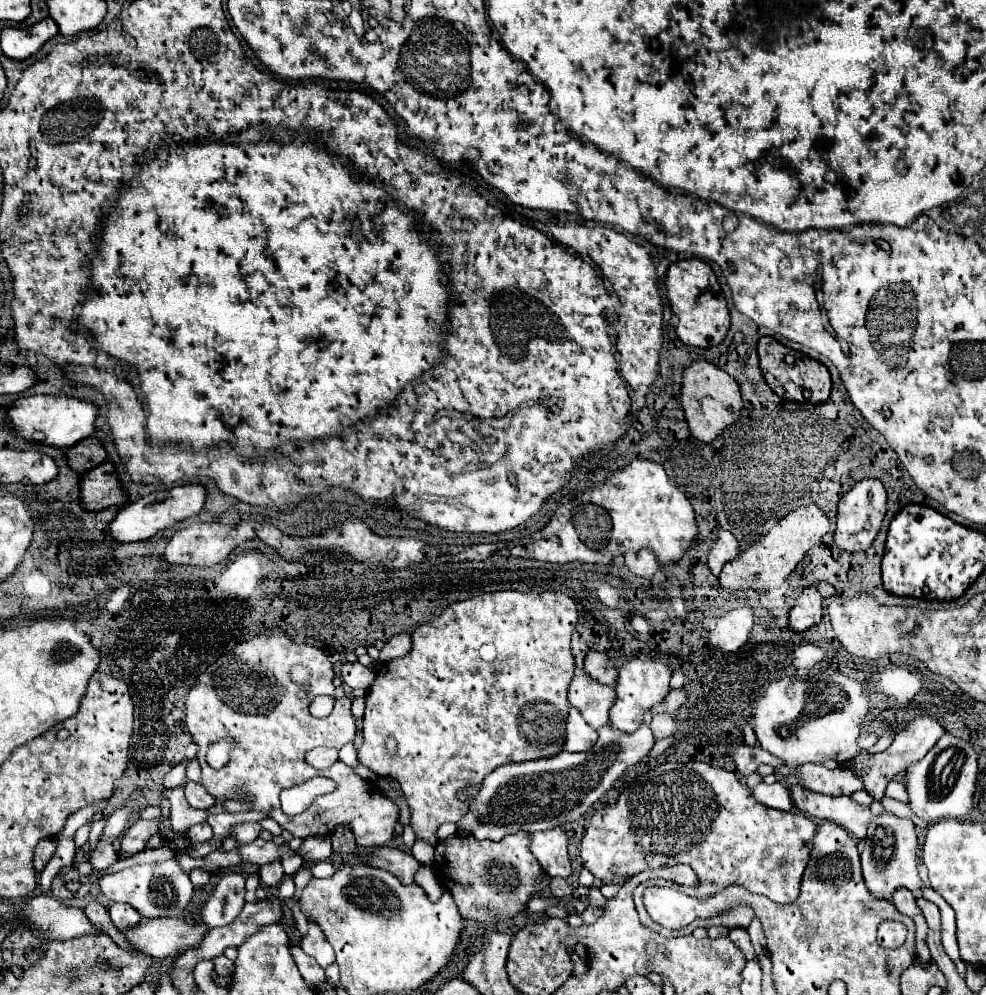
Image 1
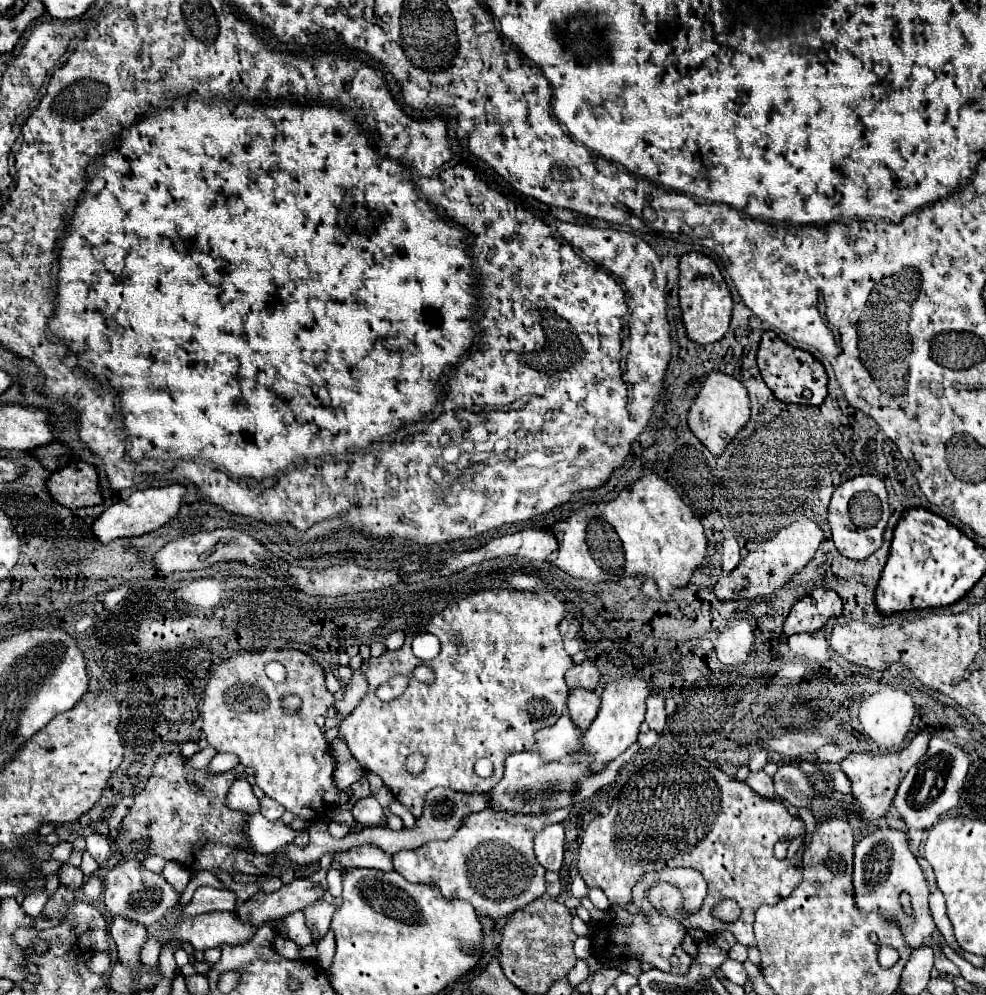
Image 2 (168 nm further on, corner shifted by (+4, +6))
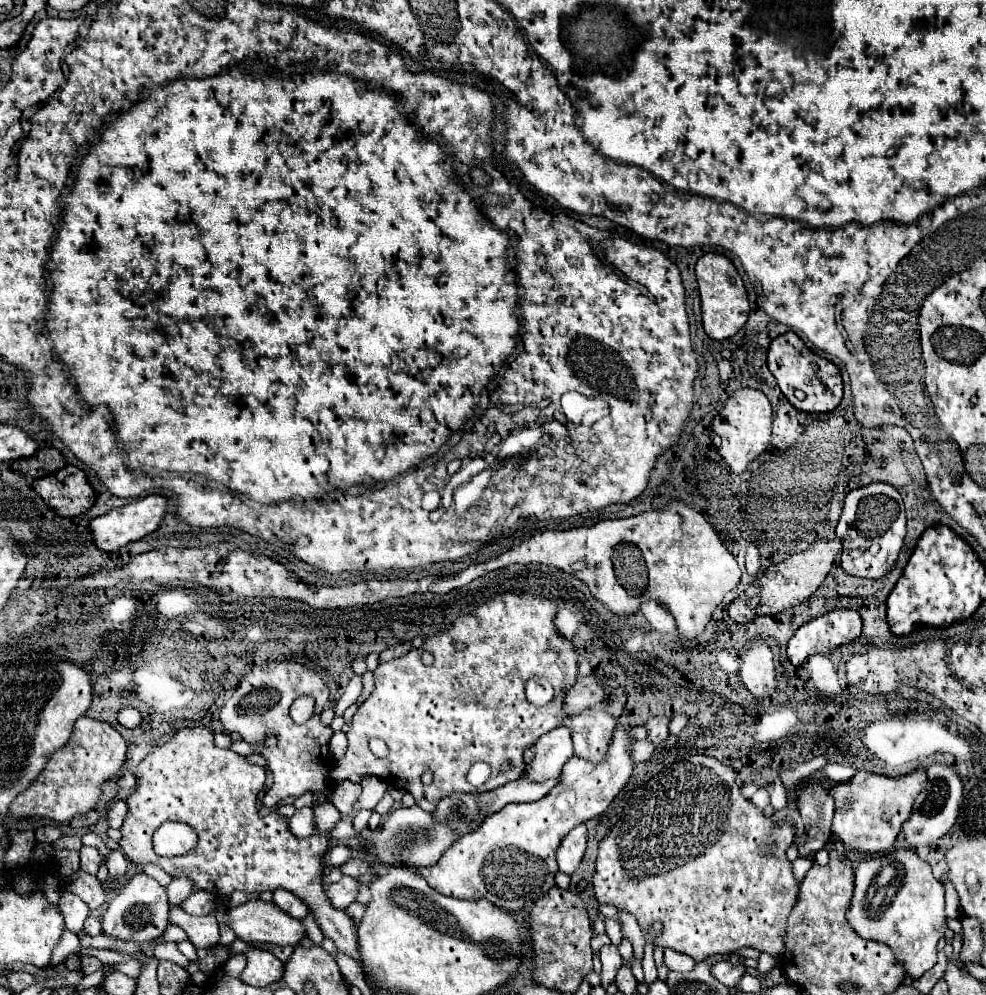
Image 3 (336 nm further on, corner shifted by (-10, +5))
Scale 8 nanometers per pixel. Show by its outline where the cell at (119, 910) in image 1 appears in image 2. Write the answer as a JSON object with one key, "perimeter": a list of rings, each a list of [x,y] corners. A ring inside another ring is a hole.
{"perimeter":[[[114,916],[112,926],[110,926],[110,936],[116,944],[118,958],[126,966],[136,966],[140,964],[140,948],[146,942],[148,934],[146,928],[140,926],[138,922],[128,922],[128,918]]]}

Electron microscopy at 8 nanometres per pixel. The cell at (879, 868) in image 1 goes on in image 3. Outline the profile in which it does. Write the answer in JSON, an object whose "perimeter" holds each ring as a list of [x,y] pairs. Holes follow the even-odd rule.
{"perimeter":[[[900,849],[894,853],[882,855],[878,859],[862,861],[854,869],[854,895],[852,895],[850,911],[846,911],[846,919],[850,921],[850,925],[862,939],[880,941],[892,947],[894,957],[902,963],[906,975],[912,979],[920,979],[926,973],[926,969],[934,967],[936,945],[948,929],[944,909],[945,889],[941,882],[932,875],[930,865],[924,859],[920,859],[914,851]]]}

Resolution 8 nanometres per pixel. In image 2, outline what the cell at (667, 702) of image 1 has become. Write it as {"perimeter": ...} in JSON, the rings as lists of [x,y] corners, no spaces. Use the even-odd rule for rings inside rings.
{"perimeter":[[[658,692],[646,700],[646,722],[650,730],[662,732],[666,724],[666,698]]]}

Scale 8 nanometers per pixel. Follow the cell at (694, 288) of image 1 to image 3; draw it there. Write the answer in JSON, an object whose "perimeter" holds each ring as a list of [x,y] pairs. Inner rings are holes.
{"perimeter":[[[706,253],[696,263],[696,277],[700,285],[700,299],[702,299],[702,321],[708,337],[722,341],[736,335],[748,319],[750,301],[742,277],[738,275],[734,263],[726,255]]]}

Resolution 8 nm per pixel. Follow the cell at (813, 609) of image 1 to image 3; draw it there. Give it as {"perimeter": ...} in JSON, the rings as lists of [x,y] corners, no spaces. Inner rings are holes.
{"perimeter":[[[834,609],[802,625],[788,643],[788,659],[802,667],[812,655],[826,655],[860,637],[862,619],[854,609]]]}

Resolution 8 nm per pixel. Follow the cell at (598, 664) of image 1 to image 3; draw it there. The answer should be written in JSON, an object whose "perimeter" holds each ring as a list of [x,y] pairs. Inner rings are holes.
{"perimeter":[[[594,675],[578,677],[576,683],[566,691],[566,699],[564,699],[566,717],[578,715],[584,709],[590,709],[602,703],[602,699],[604,699],[604,689],[598,685]]]}

